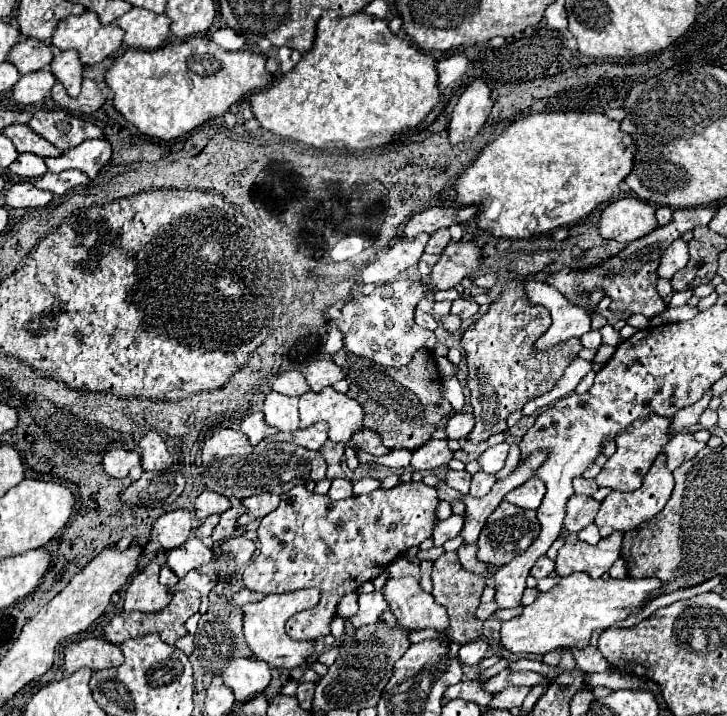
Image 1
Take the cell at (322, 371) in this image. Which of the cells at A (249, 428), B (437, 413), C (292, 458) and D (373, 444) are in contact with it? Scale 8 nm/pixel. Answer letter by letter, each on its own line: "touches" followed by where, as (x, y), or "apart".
A: apart
B: touches (336, 364)
C: apart
D: apart

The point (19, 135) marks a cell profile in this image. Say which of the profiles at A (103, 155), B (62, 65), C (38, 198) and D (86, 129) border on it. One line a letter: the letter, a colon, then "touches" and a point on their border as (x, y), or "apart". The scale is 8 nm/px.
A: touches (53, 156)
B: apart
C: apart
D: touches (44, 138)

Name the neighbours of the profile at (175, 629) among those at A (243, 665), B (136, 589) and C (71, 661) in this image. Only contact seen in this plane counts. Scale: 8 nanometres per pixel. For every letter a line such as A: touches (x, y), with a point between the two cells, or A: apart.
A: apart
B: touches (149, 612)
C: touches (110, 642)

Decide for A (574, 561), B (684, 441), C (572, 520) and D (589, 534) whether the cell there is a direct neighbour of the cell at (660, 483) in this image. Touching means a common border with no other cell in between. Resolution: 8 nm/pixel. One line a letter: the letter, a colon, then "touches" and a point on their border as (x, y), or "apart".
A: touches (612, 533)
B: touches (666, 461)
C: touches (597, 512)
D: touches (597, 529)

